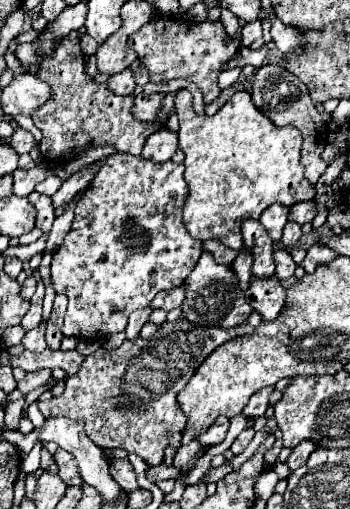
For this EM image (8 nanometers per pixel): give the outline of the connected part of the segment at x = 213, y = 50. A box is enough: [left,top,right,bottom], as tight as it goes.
[128,16,240,104]

